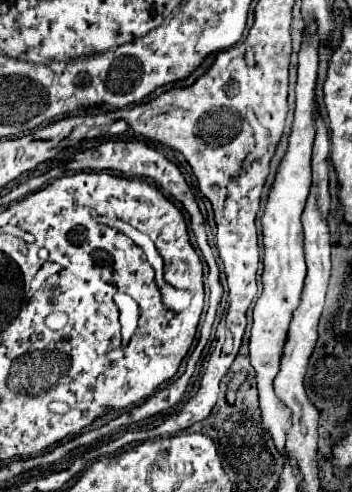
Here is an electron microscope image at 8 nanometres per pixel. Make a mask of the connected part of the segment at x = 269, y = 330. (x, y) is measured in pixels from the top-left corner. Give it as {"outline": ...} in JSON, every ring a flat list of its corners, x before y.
{"outline":[[315,22,307,26,303,34,303,44,299,50,299,76,295,86,295,120,289,134,289,146,285,156,279,162,275,180,269,190,269,198,261,216,261,234,263,234,263,294,259,296,253,308,253,328,249,340,251,364,257,372,257,388,259,402,263,410,263,424,271,432,277,450,287,458,285,452,285,434,289,428,289,410,281,404,281,400,273,392,273,378,279,372,279,360,283,352,283,344,287,340,287,328,291,322,291,314,297,308,301,298,303,280,305,280,305,258,303,258,303,228,301,228,301,212,305,210,305,200,311,188,311,152,315,140,315,82,317,82,317,28]]}

